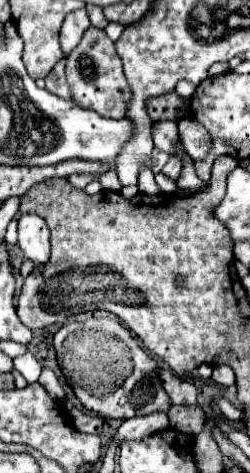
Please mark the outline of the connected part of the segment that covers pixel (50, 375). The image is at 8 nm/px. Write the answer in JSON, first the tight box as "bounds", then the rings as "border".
{"bounds":[39,368,65,400],"border":[[[43,368],[41,376],[39,376],[39,382],[45,386],[45,390],[49,392],[51,398],[55,400],[65,400],[65,392],[63,392],[63,386],[59,382],[59,378],[55,376],[55,372],[51,368]]]}

